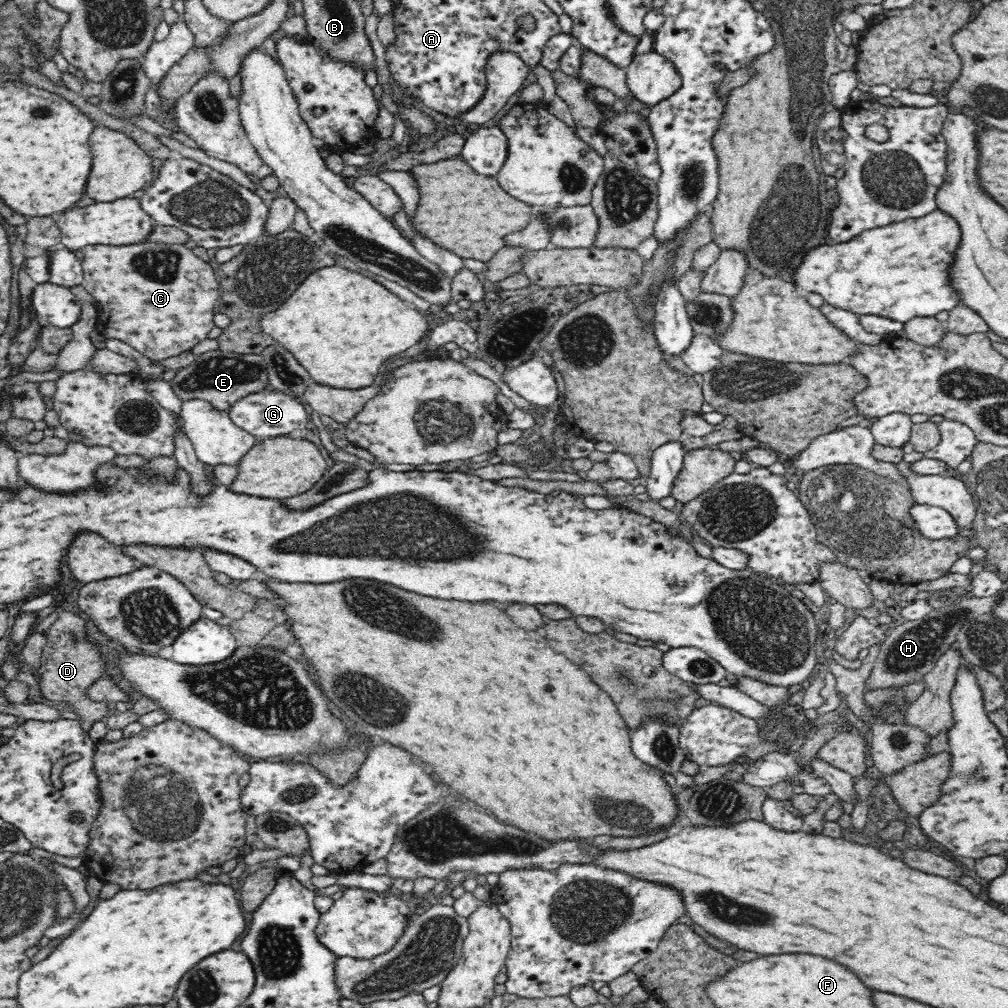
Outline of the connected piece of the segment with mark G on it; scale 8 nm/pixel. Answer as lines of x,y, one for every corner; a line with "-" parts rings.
266,389
235,402
229,413
234,424
248,431
257,440
284,436
287,432
301,431
311,425
310,416
304,411
304,405
297,403
289,394
269,392

